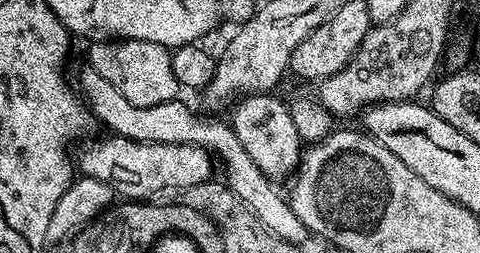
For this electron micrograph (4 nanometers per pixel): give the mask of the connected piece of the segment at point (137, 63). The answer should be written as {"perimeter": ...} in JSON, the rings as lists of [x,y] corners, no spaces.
{"perimeter":[[[95,40],[88,47],[88,67],[107,78],[127,102],[134,106],[159,106],[159,102],[178,99],[179,85],[171,70],[173,53],[162,44],[142,40]]]}

